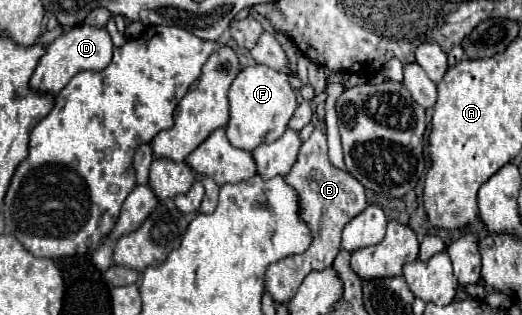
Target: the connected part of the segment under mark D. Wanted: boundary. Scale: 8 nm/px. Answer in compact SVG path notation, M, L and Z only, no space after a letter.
M94 25L70 27L54 43L48 45L46 55L40 59L30 79L30 87L36 91L60 93L76 73L86 71L86 69L102 71L106 65L110 65L112 53L114 53L114 45L110 41L110 33L106 31L106 27L94 27Z

